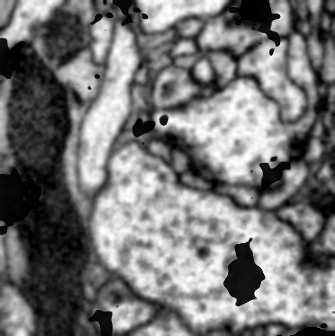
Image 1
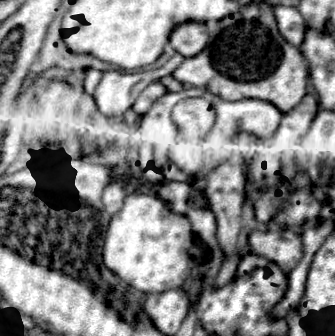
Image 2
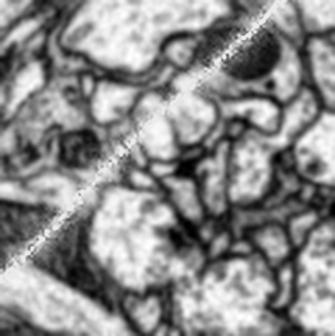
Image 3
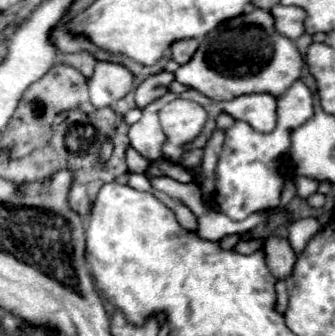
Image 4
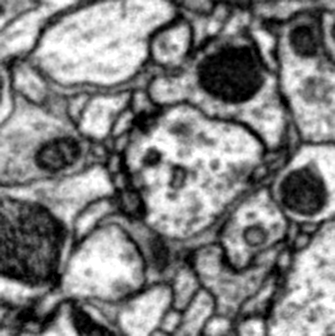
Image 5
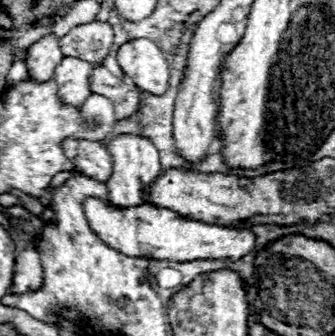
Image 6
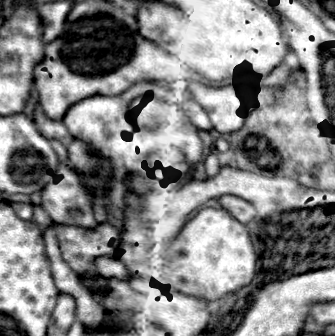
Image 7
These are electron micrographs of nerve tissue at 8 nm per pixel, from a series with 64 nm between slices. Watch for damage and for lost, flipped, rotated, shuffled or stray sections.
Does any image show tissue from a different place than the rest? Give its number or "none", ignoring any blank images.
6

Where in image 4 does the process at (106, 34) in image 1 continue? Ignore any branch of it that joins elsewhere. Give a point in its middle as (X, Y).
(112, 82)

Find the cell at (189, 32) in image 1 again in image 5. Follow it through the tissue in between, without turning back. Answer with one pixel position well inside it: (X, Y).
(171, 46)

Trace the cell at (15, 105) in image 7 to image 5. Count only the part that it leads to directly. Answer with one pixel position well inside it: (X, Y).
(324, 107)

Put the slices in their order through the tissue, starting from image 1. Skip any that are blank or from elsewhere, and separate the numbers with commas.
1, 4, 3, 2, 7, 5

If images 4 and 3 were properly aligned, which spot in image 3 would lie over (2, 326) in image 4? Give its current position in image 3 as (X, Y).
(12, 328)

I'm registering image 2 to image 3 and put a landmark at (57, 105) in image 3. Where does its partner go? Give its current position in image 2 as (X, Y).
(62, 94)

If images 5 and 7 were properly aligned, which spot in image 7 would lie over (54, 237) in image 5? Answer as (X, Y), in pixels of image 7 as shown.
(269, 235)

